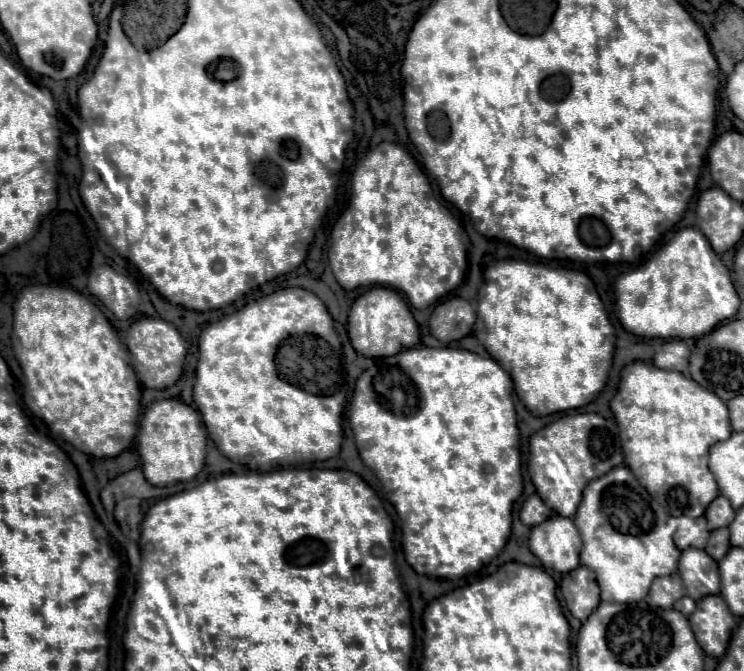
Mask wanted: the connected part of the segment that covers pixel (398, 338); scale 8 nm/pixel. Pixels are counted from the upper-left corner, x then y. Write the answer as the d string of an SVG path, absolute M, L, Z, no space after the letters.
M371 287L361 297L357 297L349 311L347 333L353 349L365 357L397 355L403 349L419 345L419 329L407 303L389 287Z

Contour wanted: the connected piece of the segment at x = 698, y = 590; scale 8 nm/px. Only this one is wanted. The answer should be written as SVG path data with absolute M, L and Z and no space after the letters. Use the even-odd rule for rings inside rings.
M685 549L679 559L679 575L685 583L687 595L691 599L703 599L707 595L719 593L719 571L717 561L713 561L701 549Z

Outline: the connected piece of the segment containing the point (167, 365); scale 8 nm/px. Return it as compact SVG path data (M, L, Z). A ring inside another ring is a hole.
M159 317L137 319L129 329L127 349L135 357L133 367L137 371L139 381L145 387L165 389L165 387L175 385L175 381L181 377L187 351L185 351L185 341L183 341L181 333L175 329L175 325L171 325L171 323L167 323L167 321L159 319Z

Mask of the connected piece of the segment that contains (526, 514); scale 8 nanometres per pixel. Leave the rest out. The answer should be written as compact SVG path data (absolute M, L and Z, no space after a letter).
M531 495L519 511L519 517L527 527L539 525L539 523L543 523L543 519L549 519L551 515L553 515L553 511L539 499L539 495Z

